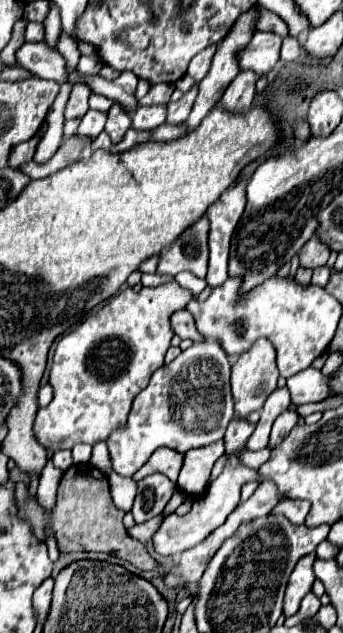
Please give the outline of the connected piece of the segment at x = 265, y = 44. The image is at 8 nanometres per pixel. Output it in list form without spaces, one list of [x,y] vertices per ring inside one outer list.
[[[257,31],[251,43],[239,53],[241,69],[253,69],[257,75],[267,75],[279,59],[281,37],[275,33]]]

